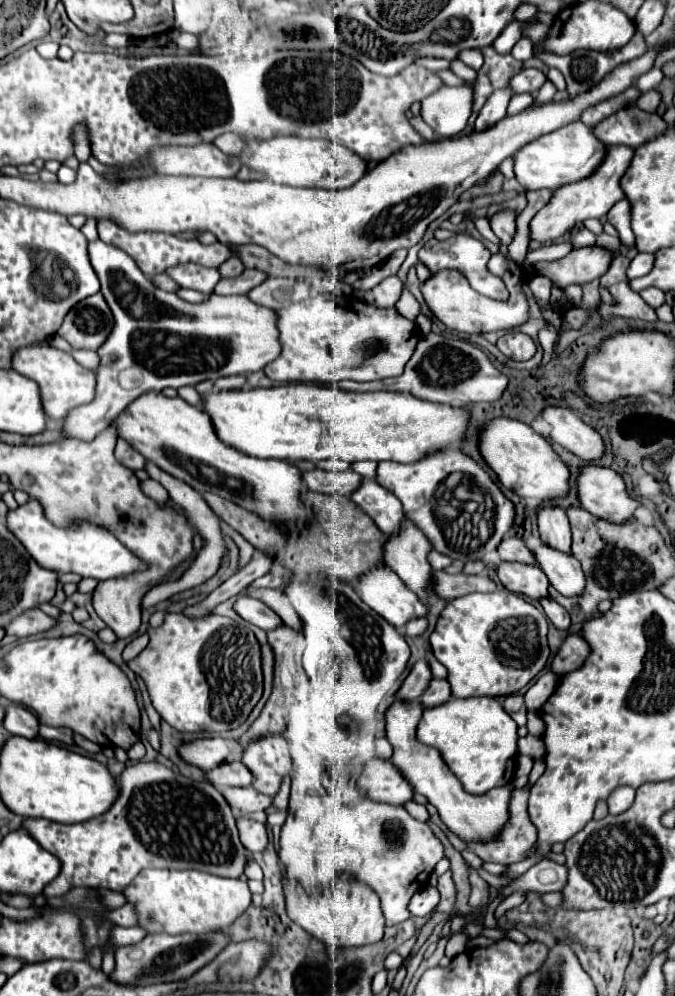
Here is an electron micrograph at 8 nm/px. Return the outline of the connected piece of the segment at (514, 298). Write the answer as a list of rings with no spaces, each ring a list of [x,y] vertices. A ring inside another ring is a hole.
[[[502,253],[492,255],[488,261],[488,271],[494,275],[500,275],[500,279],[506,283],[510,291],[510,299],[506,303],[492,301],[478,291],[474,291],[468,283],[468,279],[458,271],[458,269],[442,269],[432,273],[424,283],[422,283],[422,295],[436,319],[440,319],[448,329],[462,331],[462,333],[488,333],[488,331],[500,331],[500,329],[512,329],[516,325],[522,325],[528,319],[528,301],[522,293],[522,283],[524,283],[524,271],[516,263],[508,263]]]

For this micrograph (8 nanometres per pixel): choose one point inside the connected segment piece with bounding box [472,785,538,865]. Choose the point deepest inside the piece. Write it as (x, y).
(518, 835)

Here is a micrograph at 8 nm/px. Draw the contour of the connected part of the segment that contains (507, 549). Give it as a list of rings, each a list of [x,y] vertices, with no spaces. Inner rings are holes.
[[[506,537],[506,539],[500,543],[498,553],[500,553],[500,559],[502,559],[502,561],[536,565],[534,553],[526,547],[526,543],[524,543],[522,539],[516,539],[516,537]]]

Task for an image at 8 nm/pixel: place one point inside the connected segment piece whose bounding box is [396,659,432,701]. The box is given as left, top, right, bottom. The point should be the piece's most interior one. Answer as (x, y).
(415, 684)

